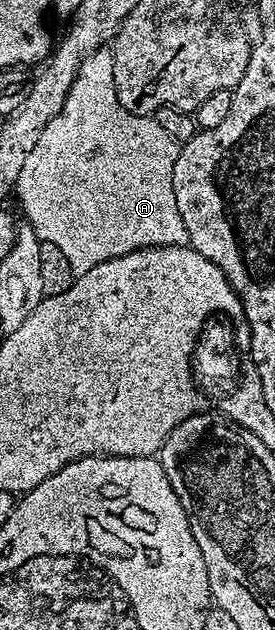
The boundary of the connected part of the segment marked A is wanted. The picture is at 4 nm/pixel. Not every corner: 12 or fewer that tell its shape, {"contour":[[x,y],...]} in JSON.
{"contour":[[80,65],[16,199],[75,277],[189,244],[178,142]]}

